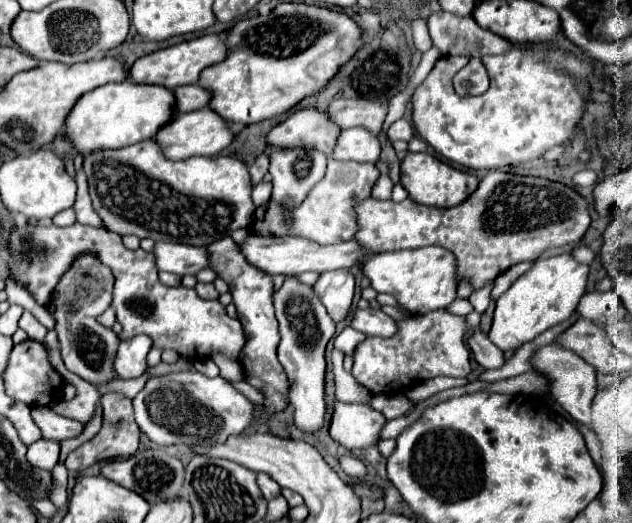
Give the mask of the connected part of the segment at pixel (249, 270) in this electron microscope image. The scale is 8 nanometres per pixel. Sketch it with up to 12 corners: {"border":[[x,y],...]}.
{"border":[[232,238],[208,244],[248,338],[240,362],[268,414],[288,404],[272,276]]}

